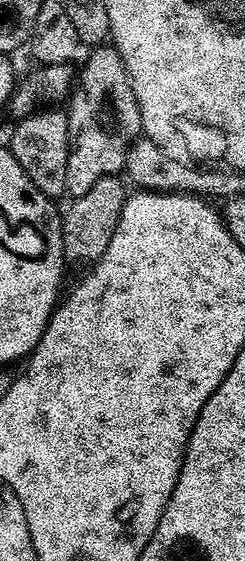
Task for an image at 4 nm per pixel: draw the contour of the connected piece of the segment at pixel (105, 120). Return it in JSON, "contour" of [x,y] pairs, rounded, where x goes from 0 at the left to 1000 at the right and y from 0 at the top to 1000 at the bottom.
{"contour":[[[412,80],[355,93],[359,107],[343,121],[322,123],[306,135],[302,153],[286,175],[269,184],[278,209],[278,278],[269,280],[269,342],[294,355],[335,351],[416,316],[437,312],[486,314],[510,303],[522,267],[543,255],[576,246],[588,225],[563,194],[563,180],[547,173],[539,141],[514,130],[514,116],[498,102],[473,93],[469,82]]]}

